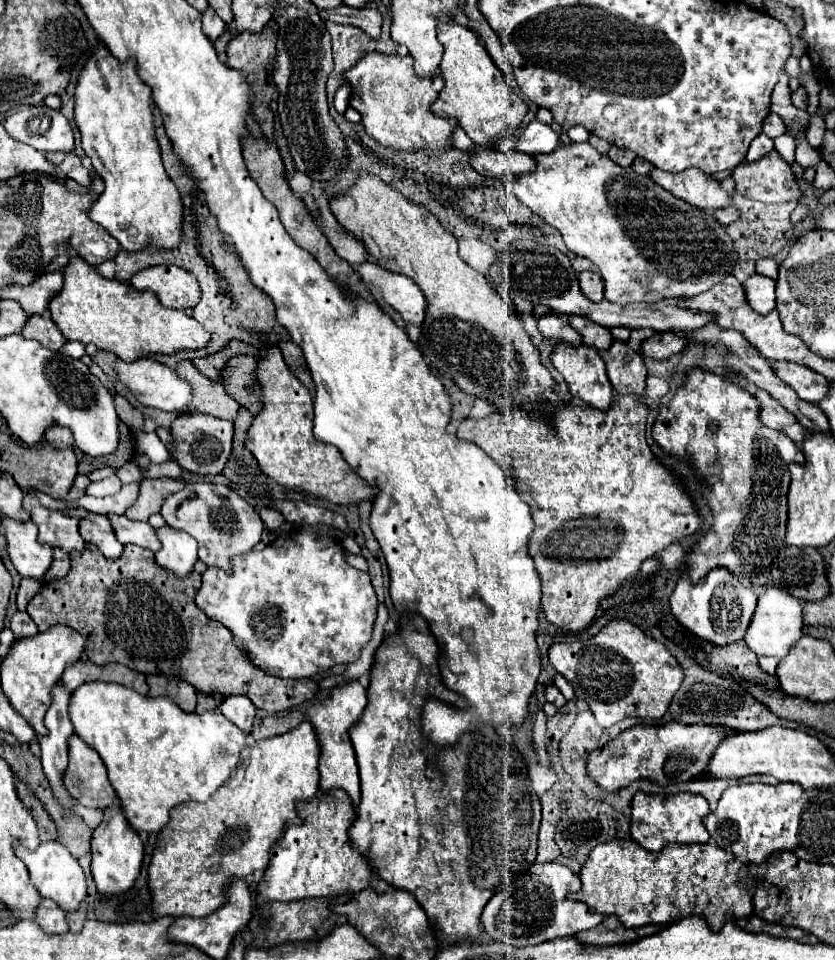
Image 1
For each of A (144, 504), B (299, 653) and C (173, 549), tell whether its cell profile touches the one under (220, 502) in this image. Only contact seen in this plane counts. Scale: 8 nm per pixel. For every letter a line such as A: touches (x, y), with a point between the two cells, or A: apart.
A: touches (171, 494)
B: touches (231, 562)
C: touches (187, 534)

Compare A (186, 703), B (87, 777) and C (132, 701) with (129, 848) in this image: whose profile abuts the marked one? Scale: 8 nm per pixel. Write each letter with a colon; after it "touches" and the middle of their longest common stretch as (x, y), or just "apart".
A: apart
B: touches (111, 804)
C: touches (126, 818)

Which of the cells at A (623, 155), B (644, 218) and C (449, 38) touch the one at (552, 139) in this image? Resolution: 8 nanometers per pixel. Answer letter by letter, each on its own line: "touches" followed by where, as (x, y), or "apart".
A: apart
B: touches (547, 152)
C: touches (501, 138)

